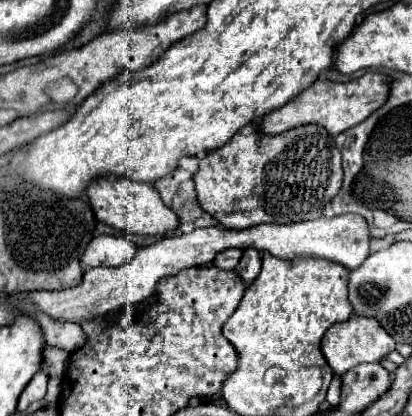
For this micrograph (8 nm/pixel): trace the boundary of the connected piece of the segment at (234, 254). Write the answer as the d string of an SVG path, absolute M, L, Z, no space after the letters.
M226 248L220 254L216 254L214 264L220 266L222 270L234 270L236 264L240 262L240 258L242 258L242 252L244 252L242 248Z

